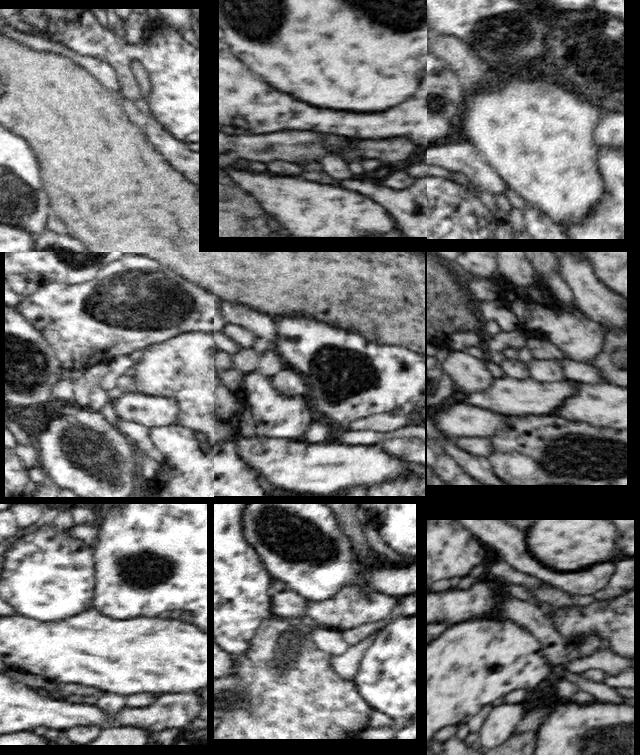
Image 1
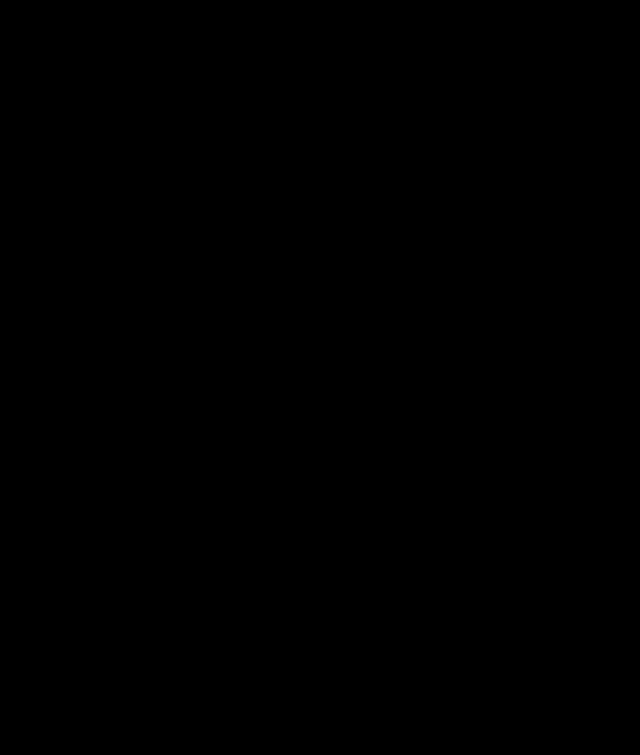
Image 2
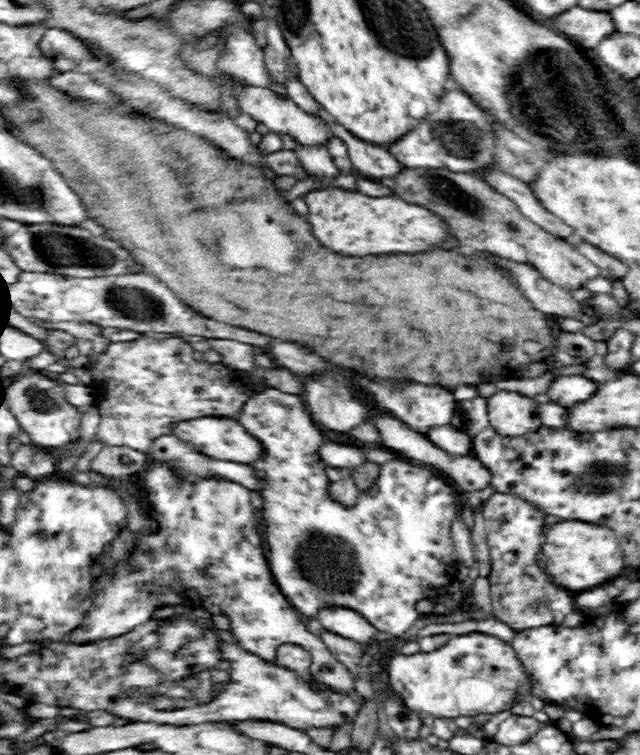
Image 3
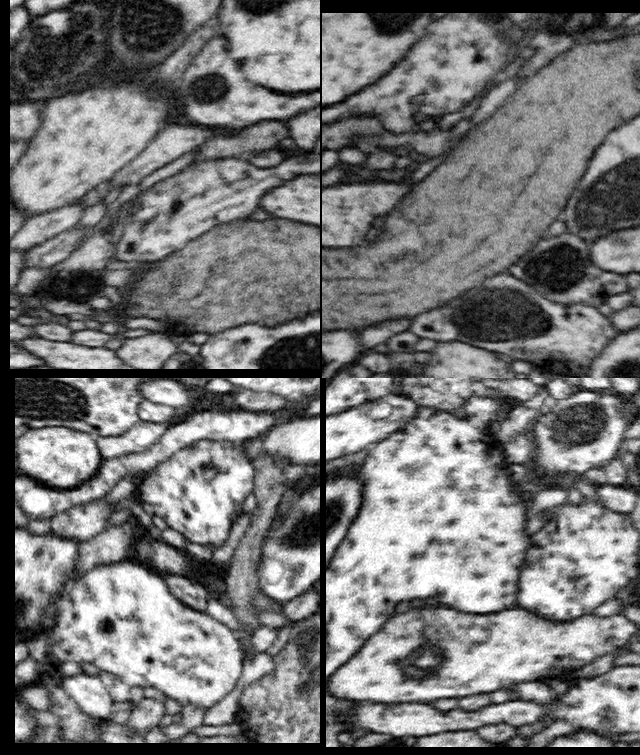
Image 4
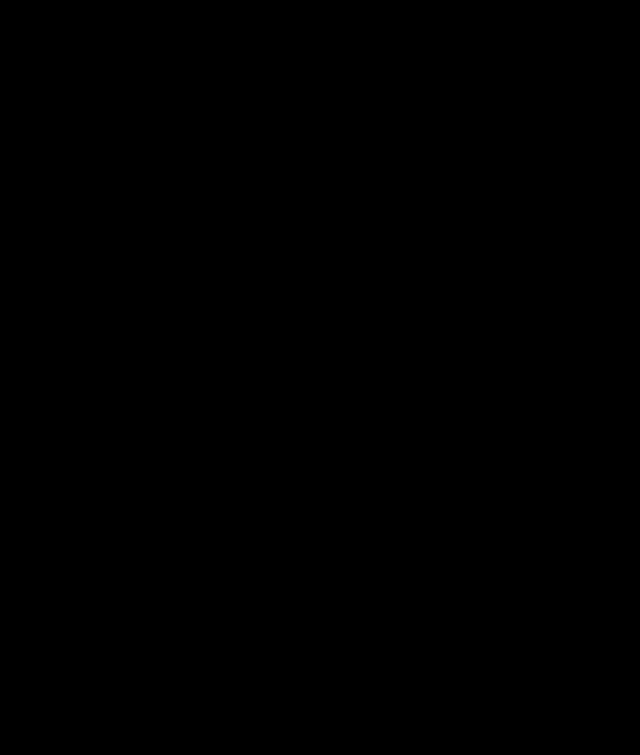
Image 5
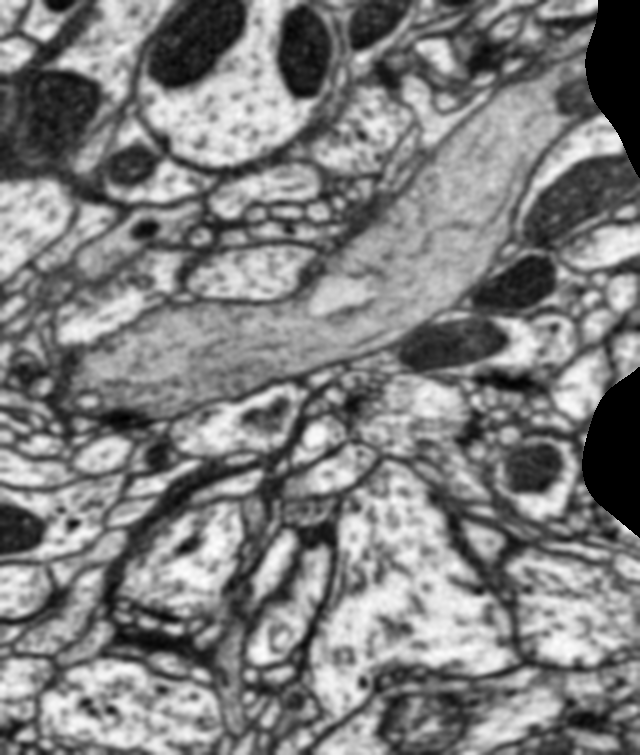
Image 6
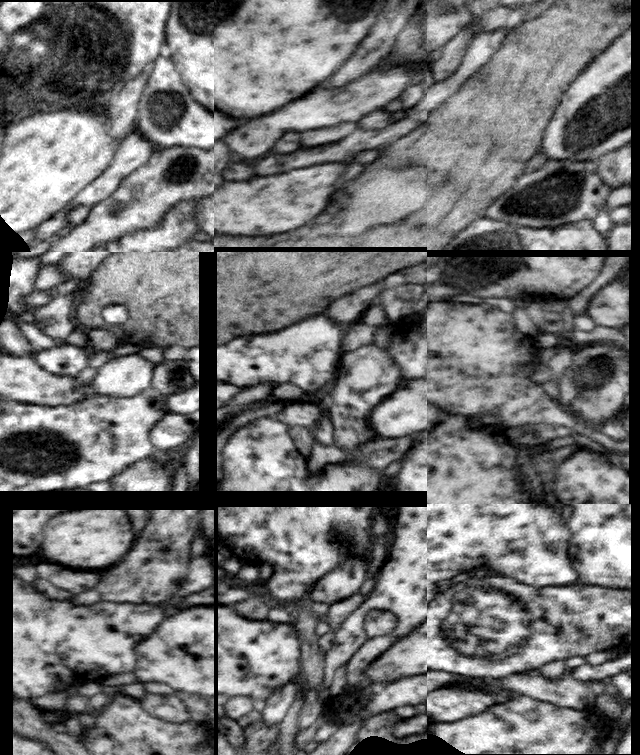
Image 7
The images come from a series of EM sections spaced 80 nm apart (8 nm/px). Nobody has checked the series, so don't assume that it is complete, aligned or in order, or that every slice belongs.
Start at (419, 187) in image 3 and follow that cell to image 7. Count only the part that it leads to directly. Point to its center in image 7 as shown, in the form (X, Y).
(140, 201)

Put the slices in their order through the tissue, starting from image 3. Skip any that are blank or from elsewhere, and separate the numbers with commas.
3, 7, 6, 4, 1

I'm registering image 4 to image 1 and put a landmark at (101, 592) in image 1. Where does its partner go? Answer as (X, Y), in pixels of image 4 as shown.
(512, 580)

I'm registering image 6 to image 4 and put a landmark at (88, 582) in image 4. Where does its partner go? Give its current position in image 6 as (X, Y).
(55, 681)

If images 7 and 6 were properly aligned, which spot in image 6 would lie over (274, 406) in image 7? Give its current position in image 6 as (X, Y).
(232, 473)

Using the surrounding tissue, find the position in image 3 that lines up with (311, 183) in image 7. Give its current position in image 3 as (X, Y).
(322, 208)

